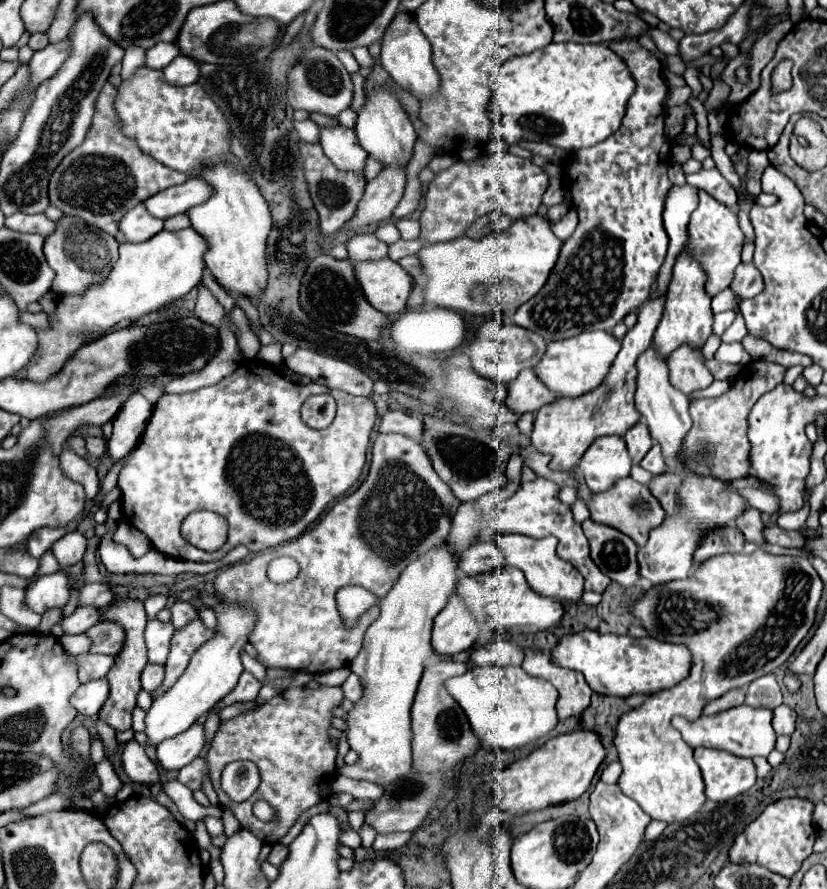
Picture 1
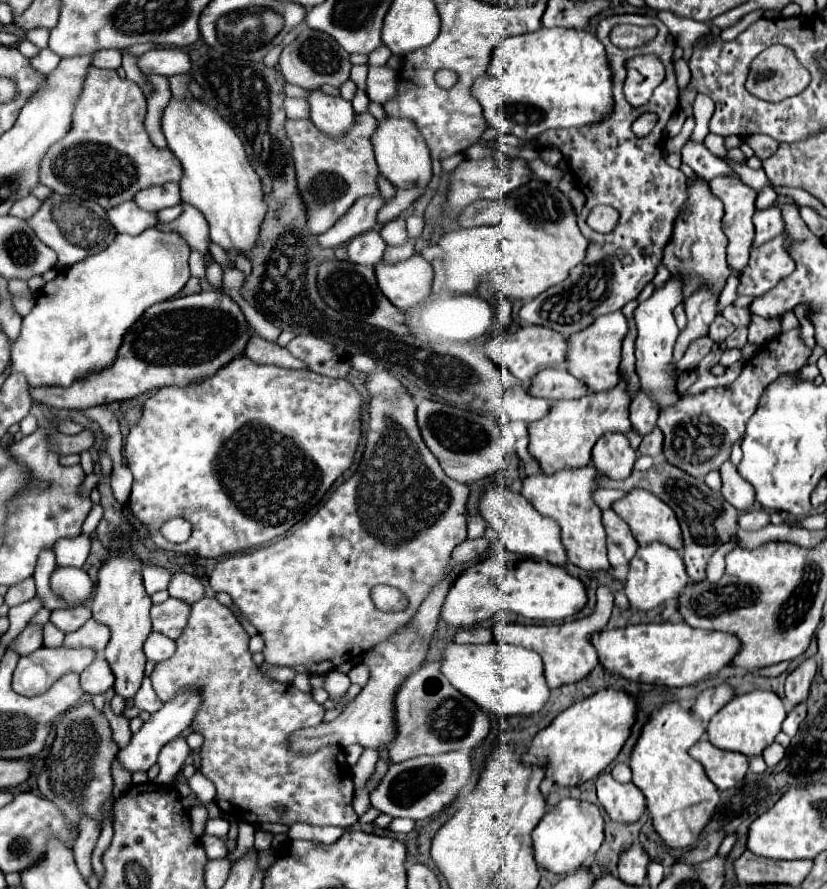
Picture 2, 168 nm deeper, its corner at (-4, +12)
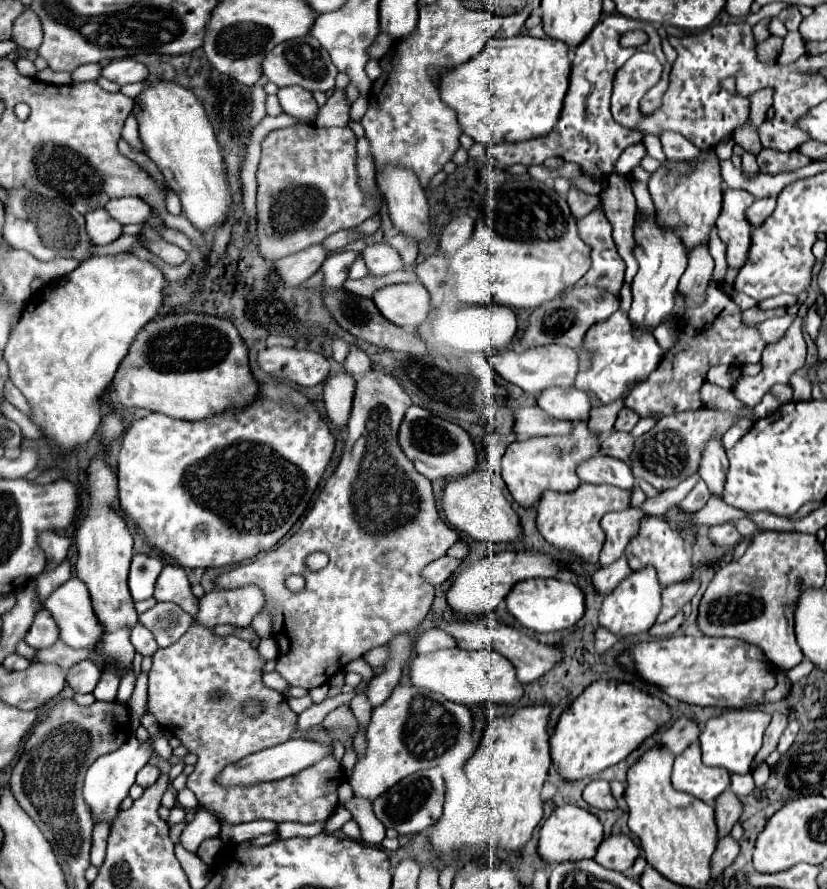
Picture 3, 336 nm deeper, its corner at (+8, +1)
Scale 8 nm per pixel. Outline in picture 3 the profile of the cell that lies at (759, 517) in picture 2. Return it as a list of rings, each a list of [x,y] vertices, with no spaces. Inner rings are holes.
[[[722,524],[722,526],[712,526],[708,532],[708,538],[712,544],[722,546],[722,548],[734,548],[740,542],[740,534],[732,524]]]

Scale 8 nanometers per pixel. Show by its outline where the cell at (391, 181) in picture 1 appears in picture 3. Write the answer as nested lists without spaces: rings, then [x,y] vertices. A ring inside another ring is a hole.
[[[310,246],[308,250],[290,254],[274,262],[274,272],[280,278],[282,286],[298,286],[308,280],[314,272],[318,272],[320,262],[326,258],[322,246]]]

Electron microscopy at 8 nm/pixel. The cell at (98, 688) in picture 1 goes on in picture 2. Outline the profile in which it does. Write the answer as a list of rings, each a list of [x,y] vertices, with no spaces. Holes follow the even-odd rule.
[[[104,657],[96,659],[84,673],[80,673],[80,685],[90,695],[106,695],[114,687],[114,675]]]

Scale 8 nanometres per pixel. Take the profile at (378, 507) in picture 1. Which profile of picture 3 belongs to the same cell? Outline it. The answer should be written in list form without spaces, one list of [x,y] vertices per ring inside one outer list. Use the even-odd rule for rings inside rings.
[[[370,368],[356,382],[354,408],[348,422],[348,438],[342,460],[336,472],[328,478],[312,510],[306,514],[300,530],[268,554],[256,558],[254,562],[232,568],[216,580],[218,588],[222,590],[240,588],[246,584],[256,584],[264,590],[264,608],[272,610],[272,634],[280,646],[276,672],[284,676],[290,686],[312,690],[330,682],[332,676],[346,668],[346,664],[354,658],[364,656],[376,646],[388,644],[398,634],[414,630],[432,606],[434,586],[428,586],[420,574],[424,566],[442,558],[446,550],[458,542],[458,534],[438,516],[430,480],[416,472],[396,442],[396,430],[410,404],[410,396],[396,378]],[[312,552],[324,552],[330,556],[330,562],[324,570],[306,570],[304,560]],[[292,574],[304,576],[304,590],[290,592],[286,588],[284,580]]]

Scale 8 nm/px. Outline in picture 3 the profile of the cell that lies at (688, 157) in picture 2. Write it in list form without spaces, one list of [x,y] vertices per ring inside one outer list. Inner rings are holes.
[[[660,132],[660,142],[666,158],[674,162],[694,160],[696,154],[700,152],[692,142],[688,142],[682,134],[676,134],[676,132]]]

